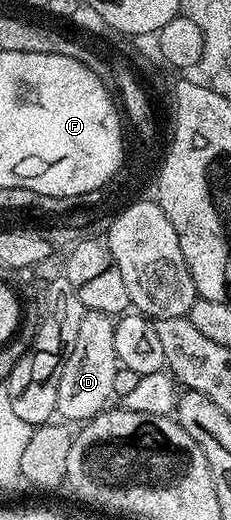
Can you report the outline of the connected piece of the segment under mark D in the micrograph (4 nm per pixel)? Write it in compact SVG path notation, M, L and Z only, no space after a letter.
M85 310L82 324L78 324L78 336L74 340L74 352L66 360L60 373L58 384L58 404L56 414L65 423L83 424L97 418L103 410L109 409L110 403L116 398L114 392L114 376L120 371L118 352L114 352L114 328L116 323L113 315Z

